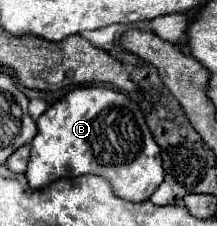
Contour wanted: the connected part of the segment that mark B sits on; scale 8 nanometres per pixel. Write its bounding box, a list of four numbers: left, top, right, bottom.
[26,86,164,202]

